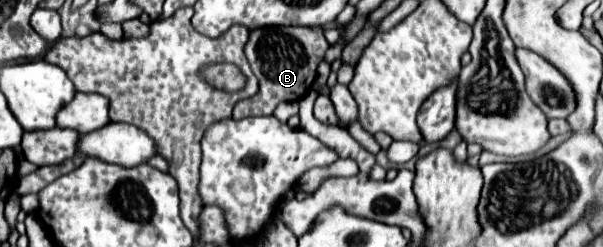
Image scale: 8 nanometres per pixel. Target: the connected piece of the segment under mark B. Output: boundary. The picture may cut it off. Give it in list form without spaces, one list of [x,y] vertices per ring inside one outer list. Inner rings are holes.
[[[256,27],[246,43],[246,57],[254,75],[260,79],[260,91],[250,99],[238,101],[232,117],[244,119],[250,115],[272,115],[278,103],[302,99],[302,95],[306,95],[306,91],[310,91],[314,83],[316,67],[328,47],[330,43],[326,41],[324,31],[320,27]]]

